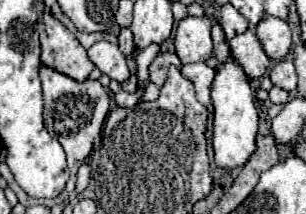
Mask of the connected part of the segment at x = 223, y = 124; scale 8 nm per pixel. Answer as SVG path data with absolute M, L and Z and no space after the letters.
M214 22L212 26L212 40L214 40L214 56L222 62L216 70L216 80L212 84L212 104L214 104L214 162L220 170L236 170L242 168L256 150L256 132L258 132L258 110L254 106L254 94L246 80L246 74L240 66L232 60L230 48L226 44L224 32L220 24Z

